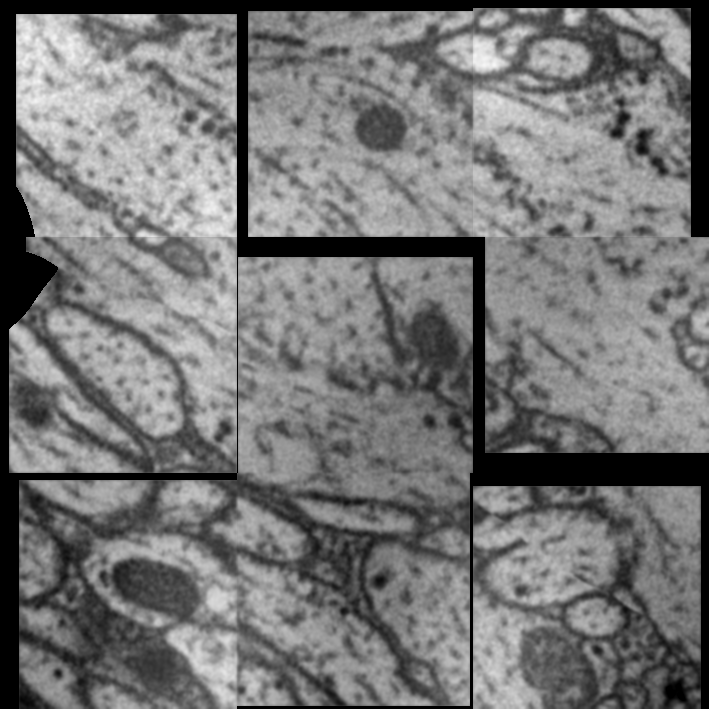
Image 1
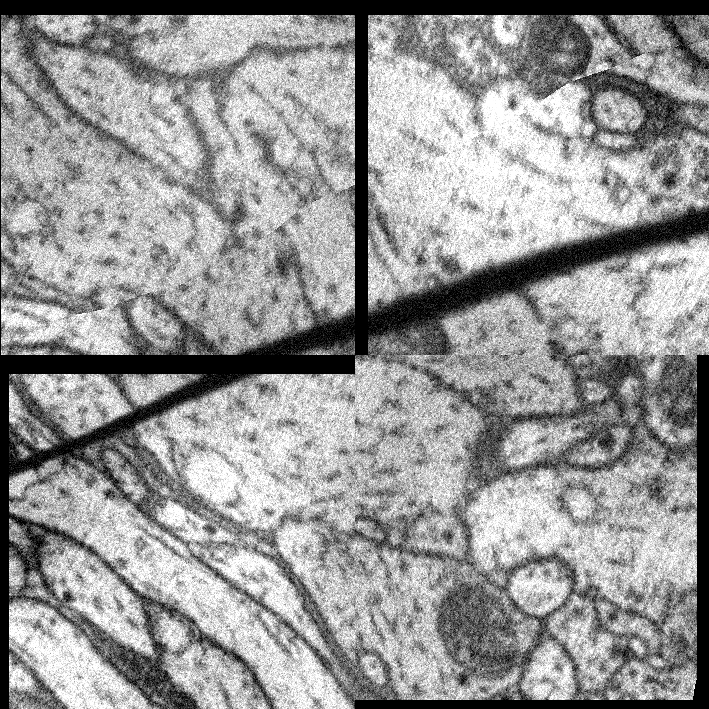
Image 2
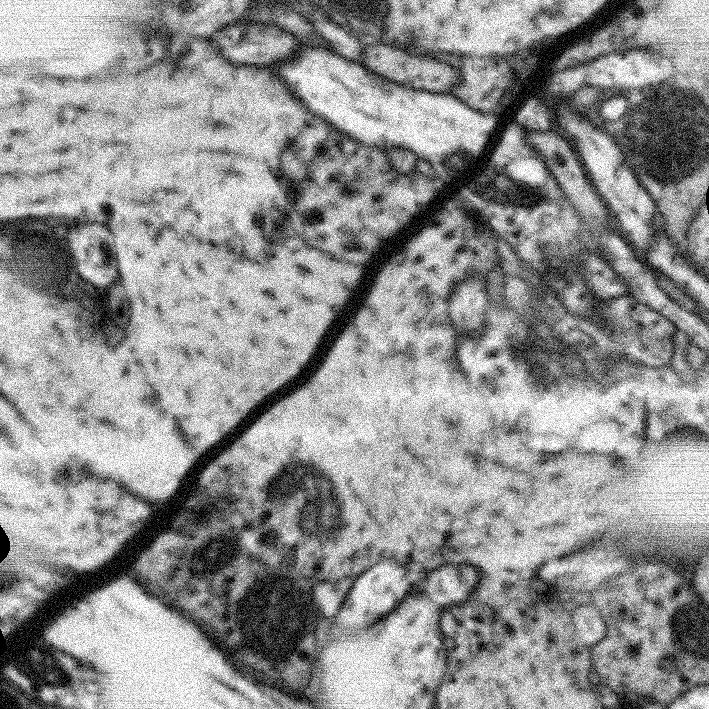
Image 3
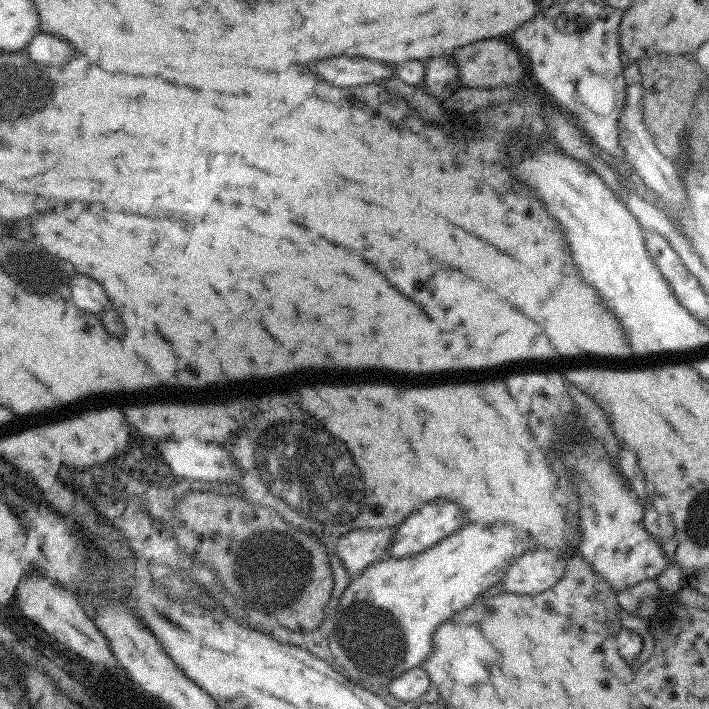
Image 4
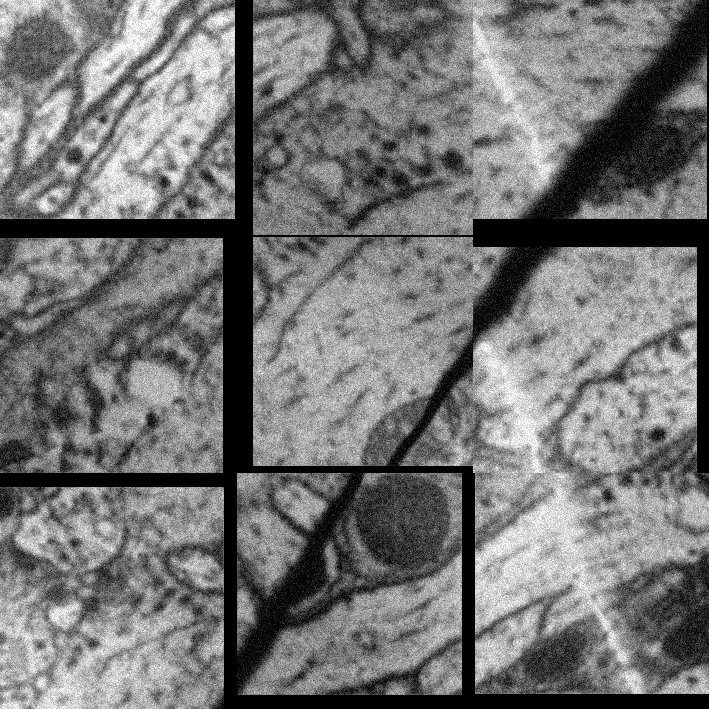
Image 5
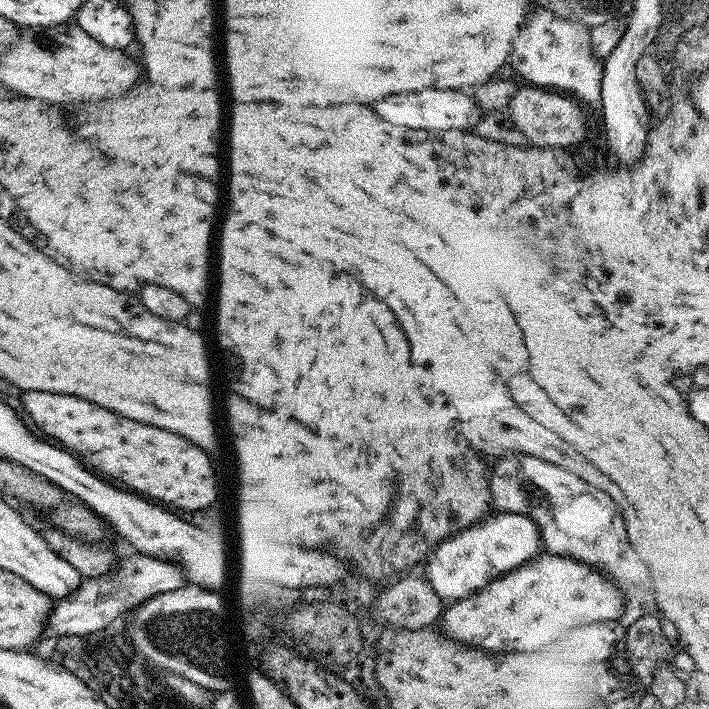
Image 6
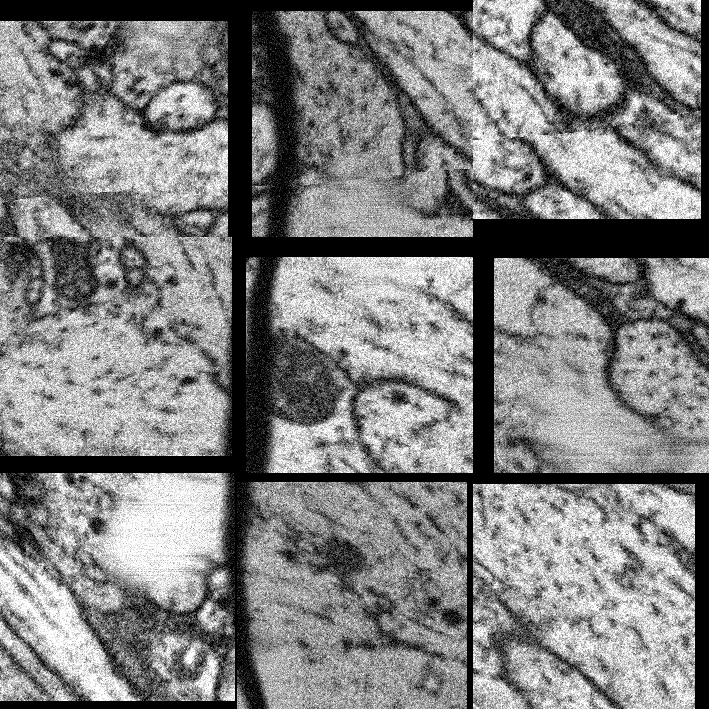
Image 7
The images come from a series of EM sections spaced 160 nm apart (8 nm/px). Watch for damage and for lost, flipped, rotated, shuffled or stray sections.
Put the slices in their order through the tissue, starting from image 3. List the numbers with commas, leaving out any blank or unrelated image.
3, 5, 4, 6, 1, 7, 2

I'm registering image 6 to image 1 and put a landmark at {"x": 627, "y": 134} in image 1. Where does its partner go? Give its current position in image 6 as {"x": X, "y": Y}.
{"x": 650, "y": 212}

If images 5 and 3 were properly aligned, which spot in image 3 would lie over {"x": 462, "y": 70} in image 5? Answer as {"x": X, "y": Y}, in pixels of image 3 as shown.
{"x": 315, "y": 134}

